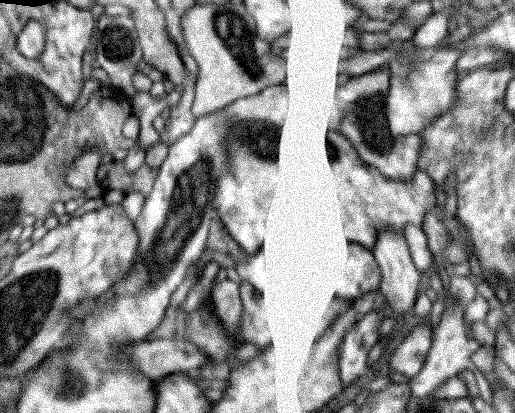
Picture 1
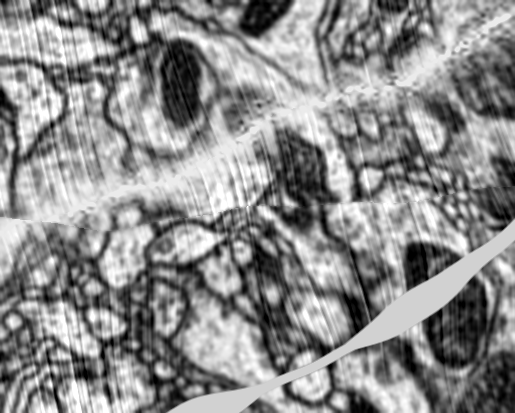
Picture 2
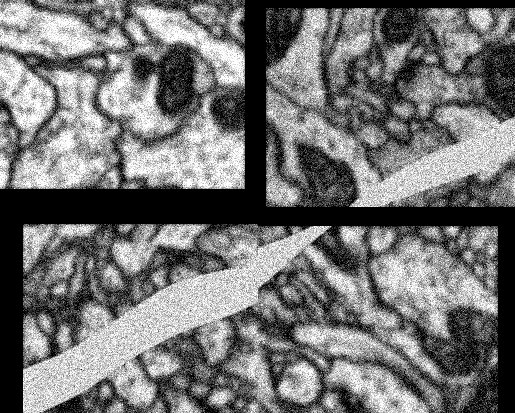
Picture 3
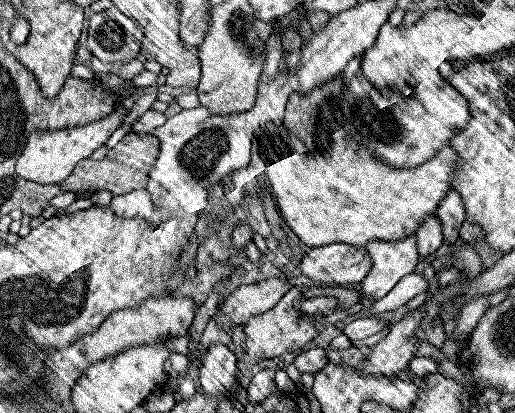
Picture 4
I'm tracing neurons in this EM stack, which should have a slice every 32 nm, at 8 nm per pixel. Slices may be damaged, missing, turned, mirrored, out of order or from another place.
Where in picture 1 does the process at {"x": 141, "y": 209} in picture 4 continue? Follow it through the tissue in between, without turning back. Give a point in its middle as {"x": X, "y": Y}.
{"x": 134, "y": 203}

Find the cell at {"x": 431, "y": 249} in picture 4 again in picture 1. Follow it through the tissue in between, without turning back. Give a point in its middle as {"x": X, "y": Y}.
{"x": 420, "y": 255}

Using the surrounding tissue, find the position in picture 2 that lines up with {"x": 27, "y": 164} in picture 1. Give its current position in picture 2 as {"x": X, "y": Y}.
{"x": 477, "y": 114}

